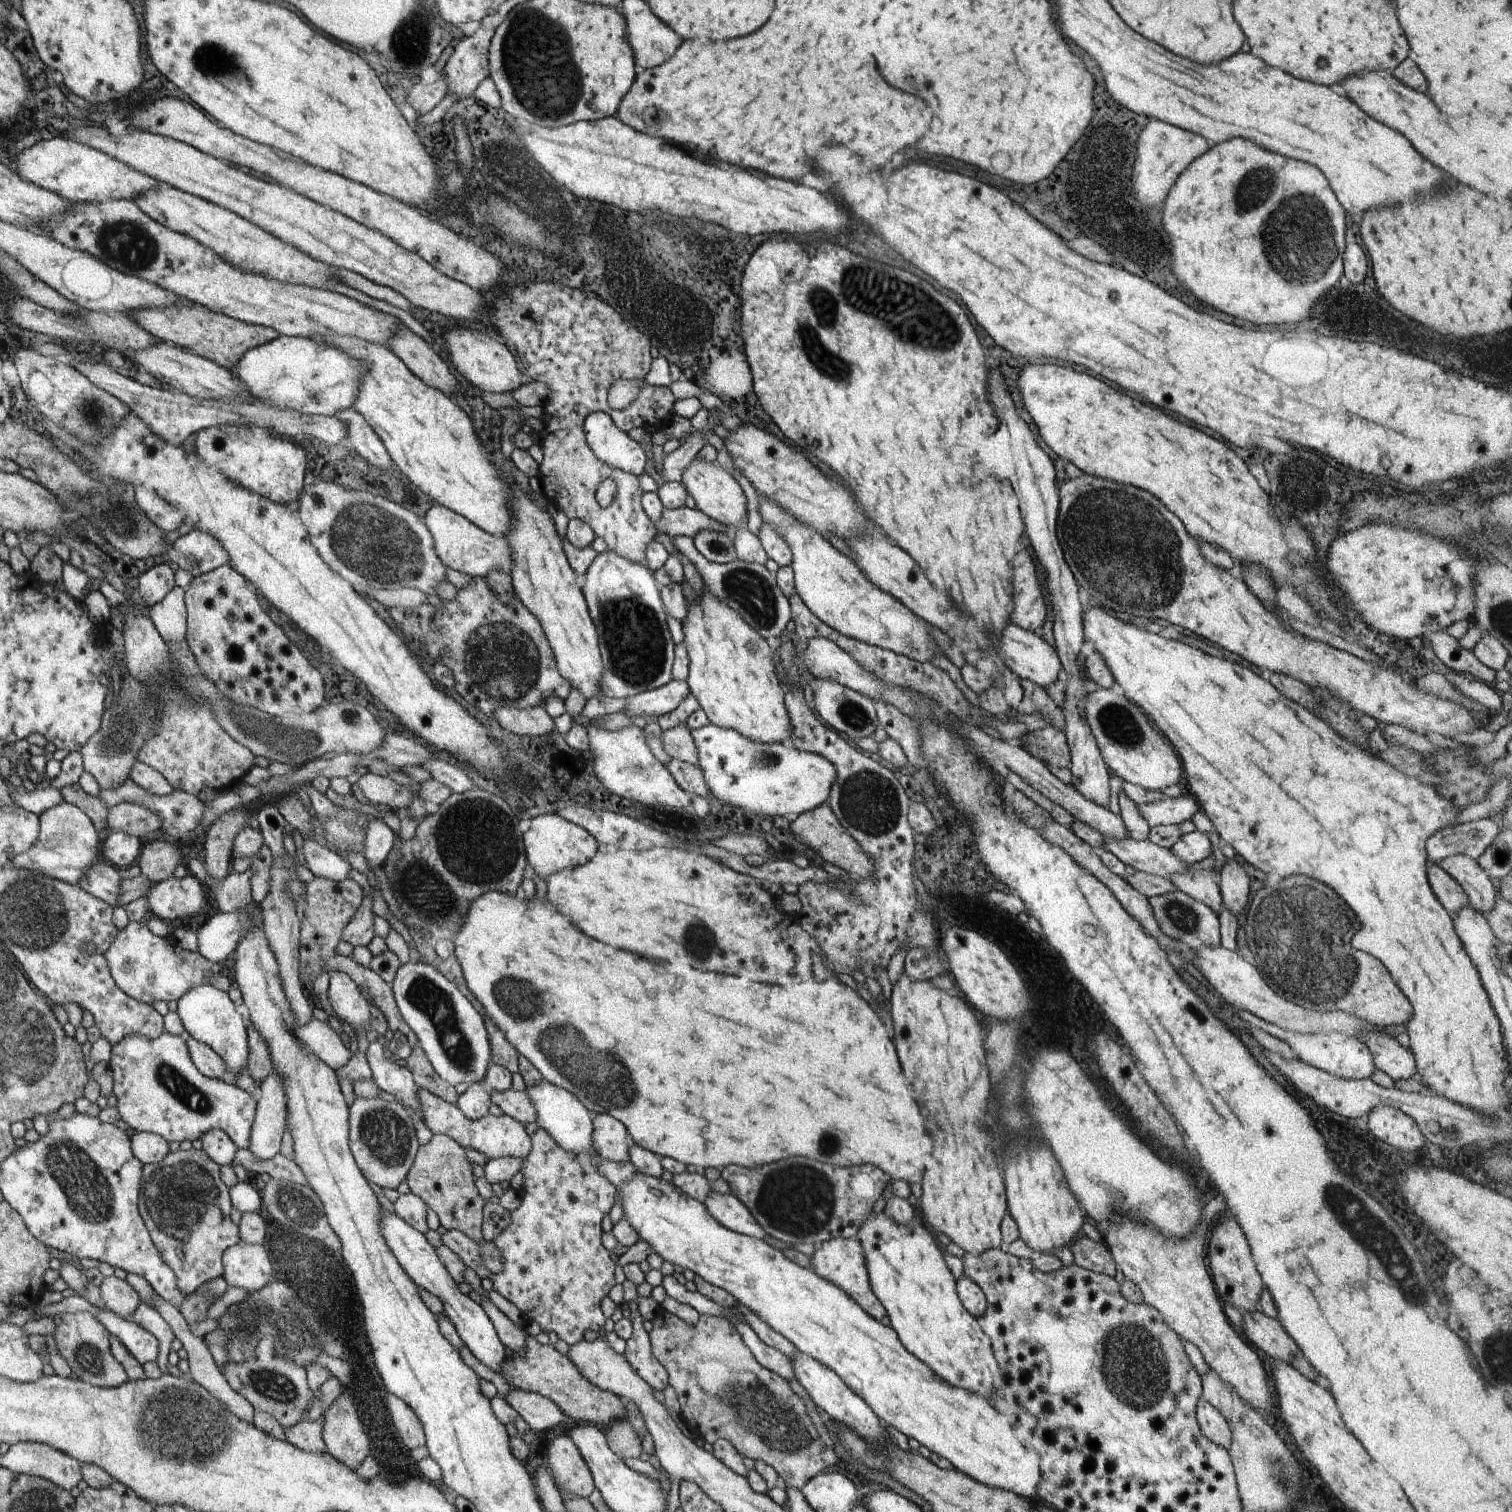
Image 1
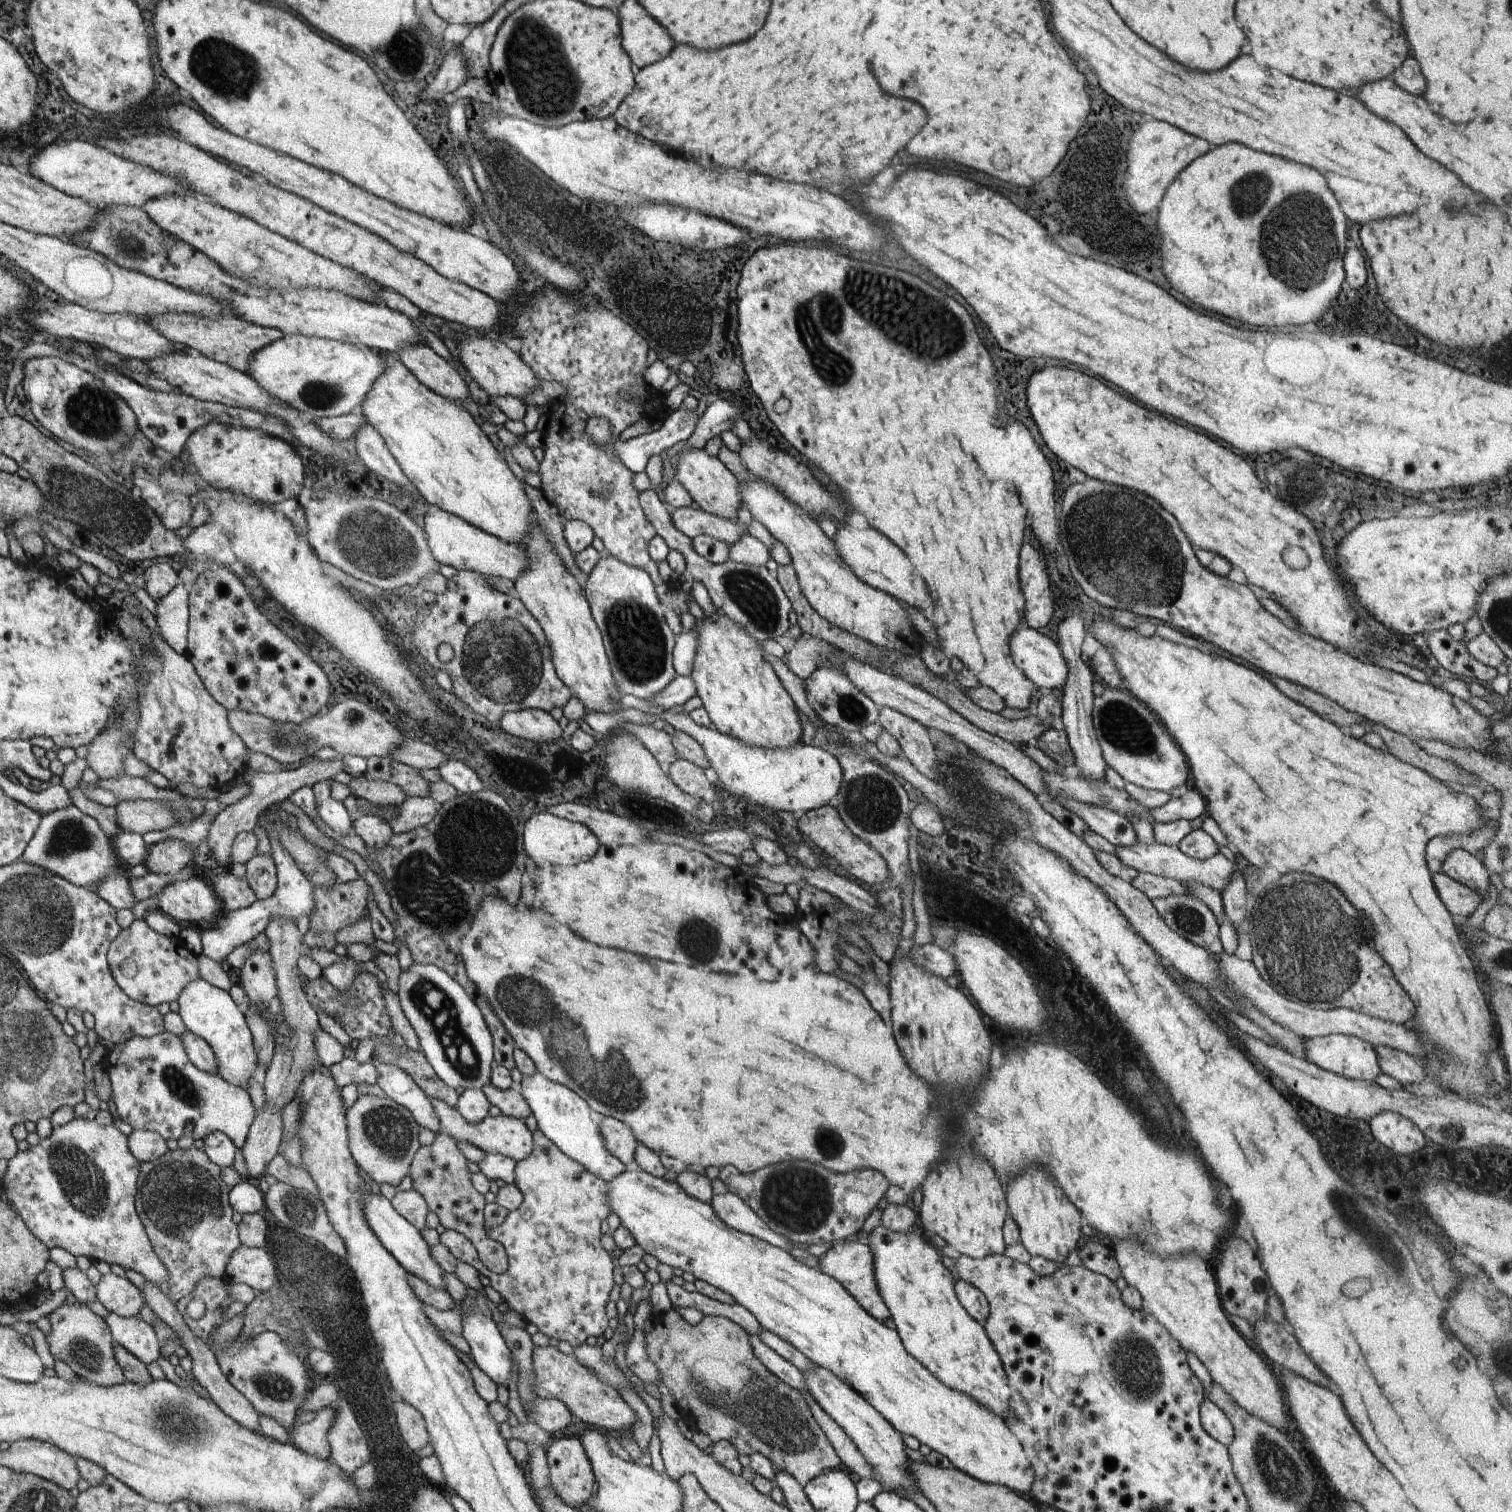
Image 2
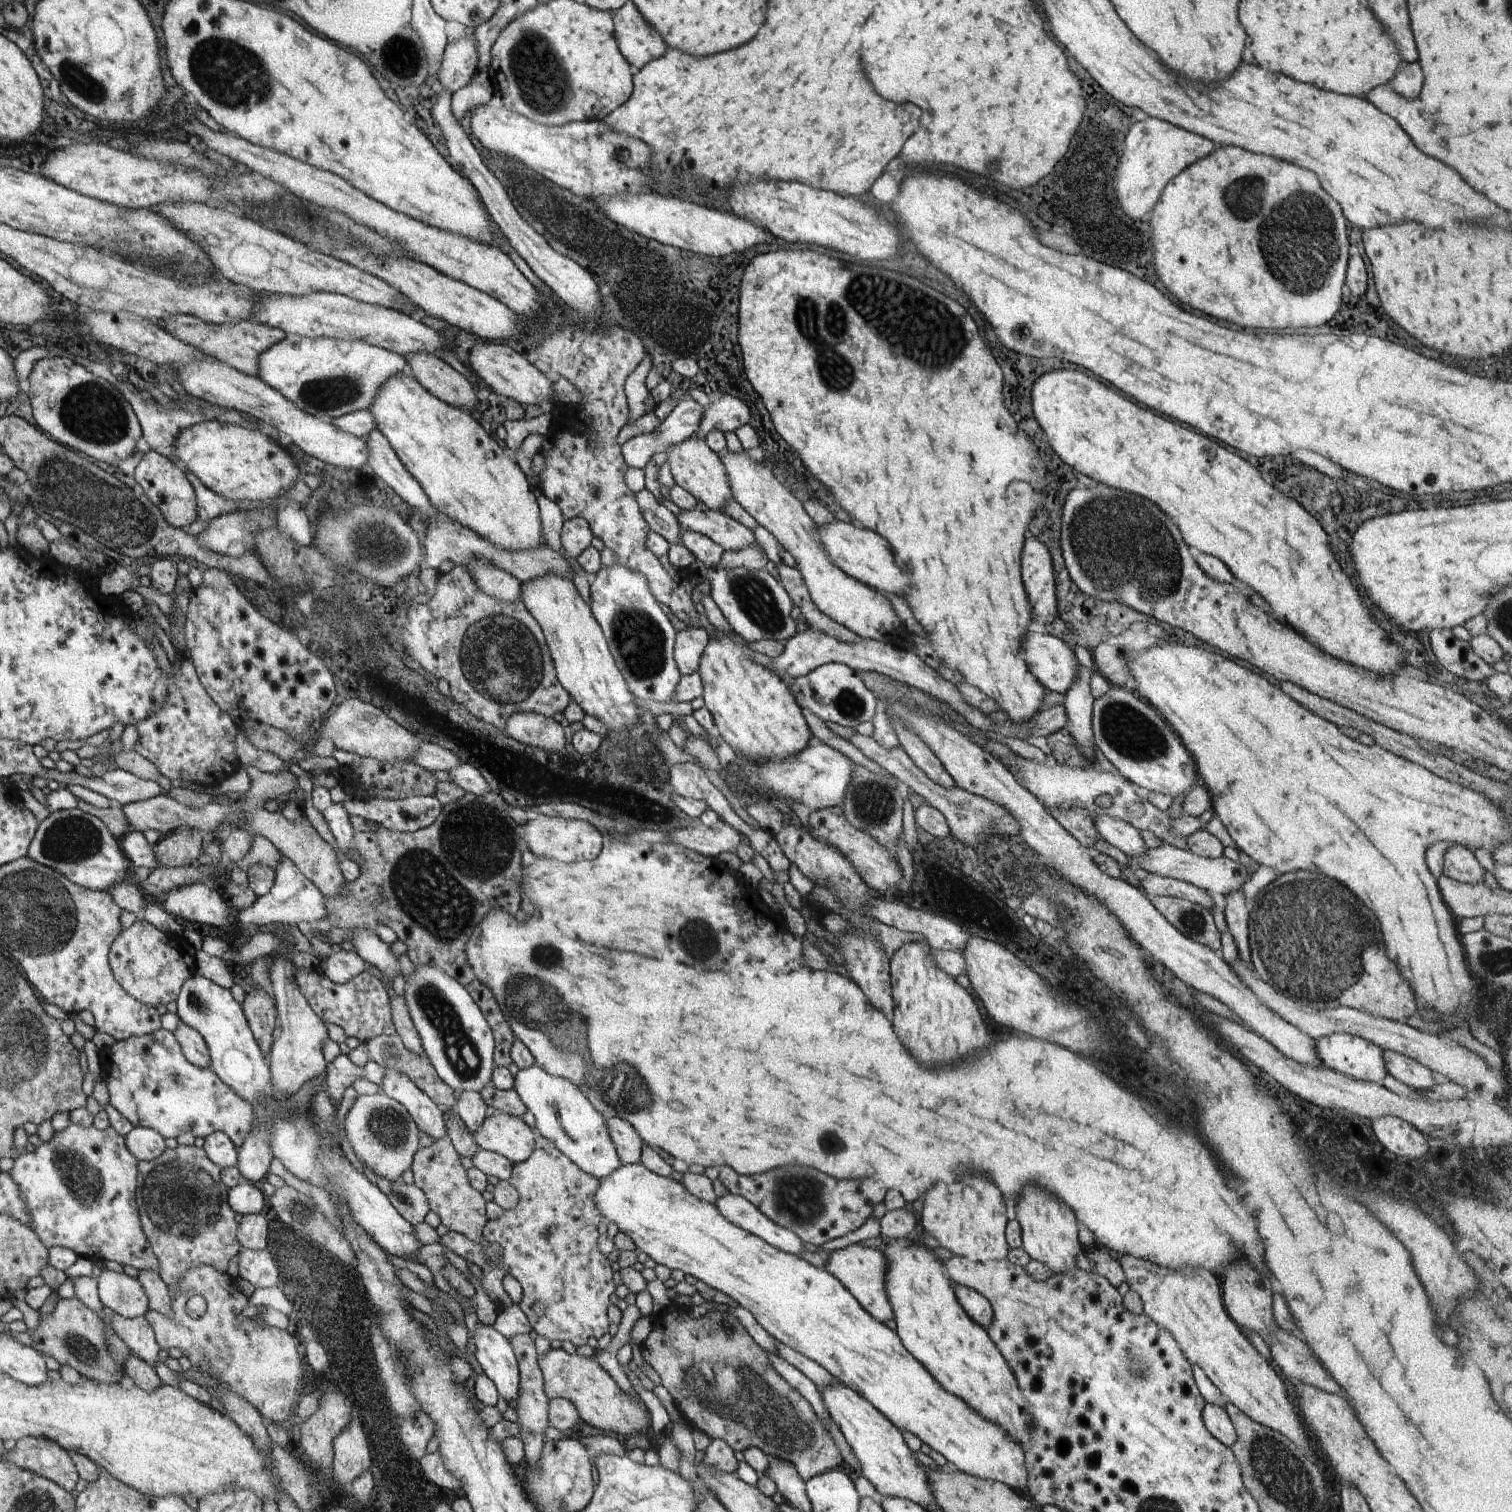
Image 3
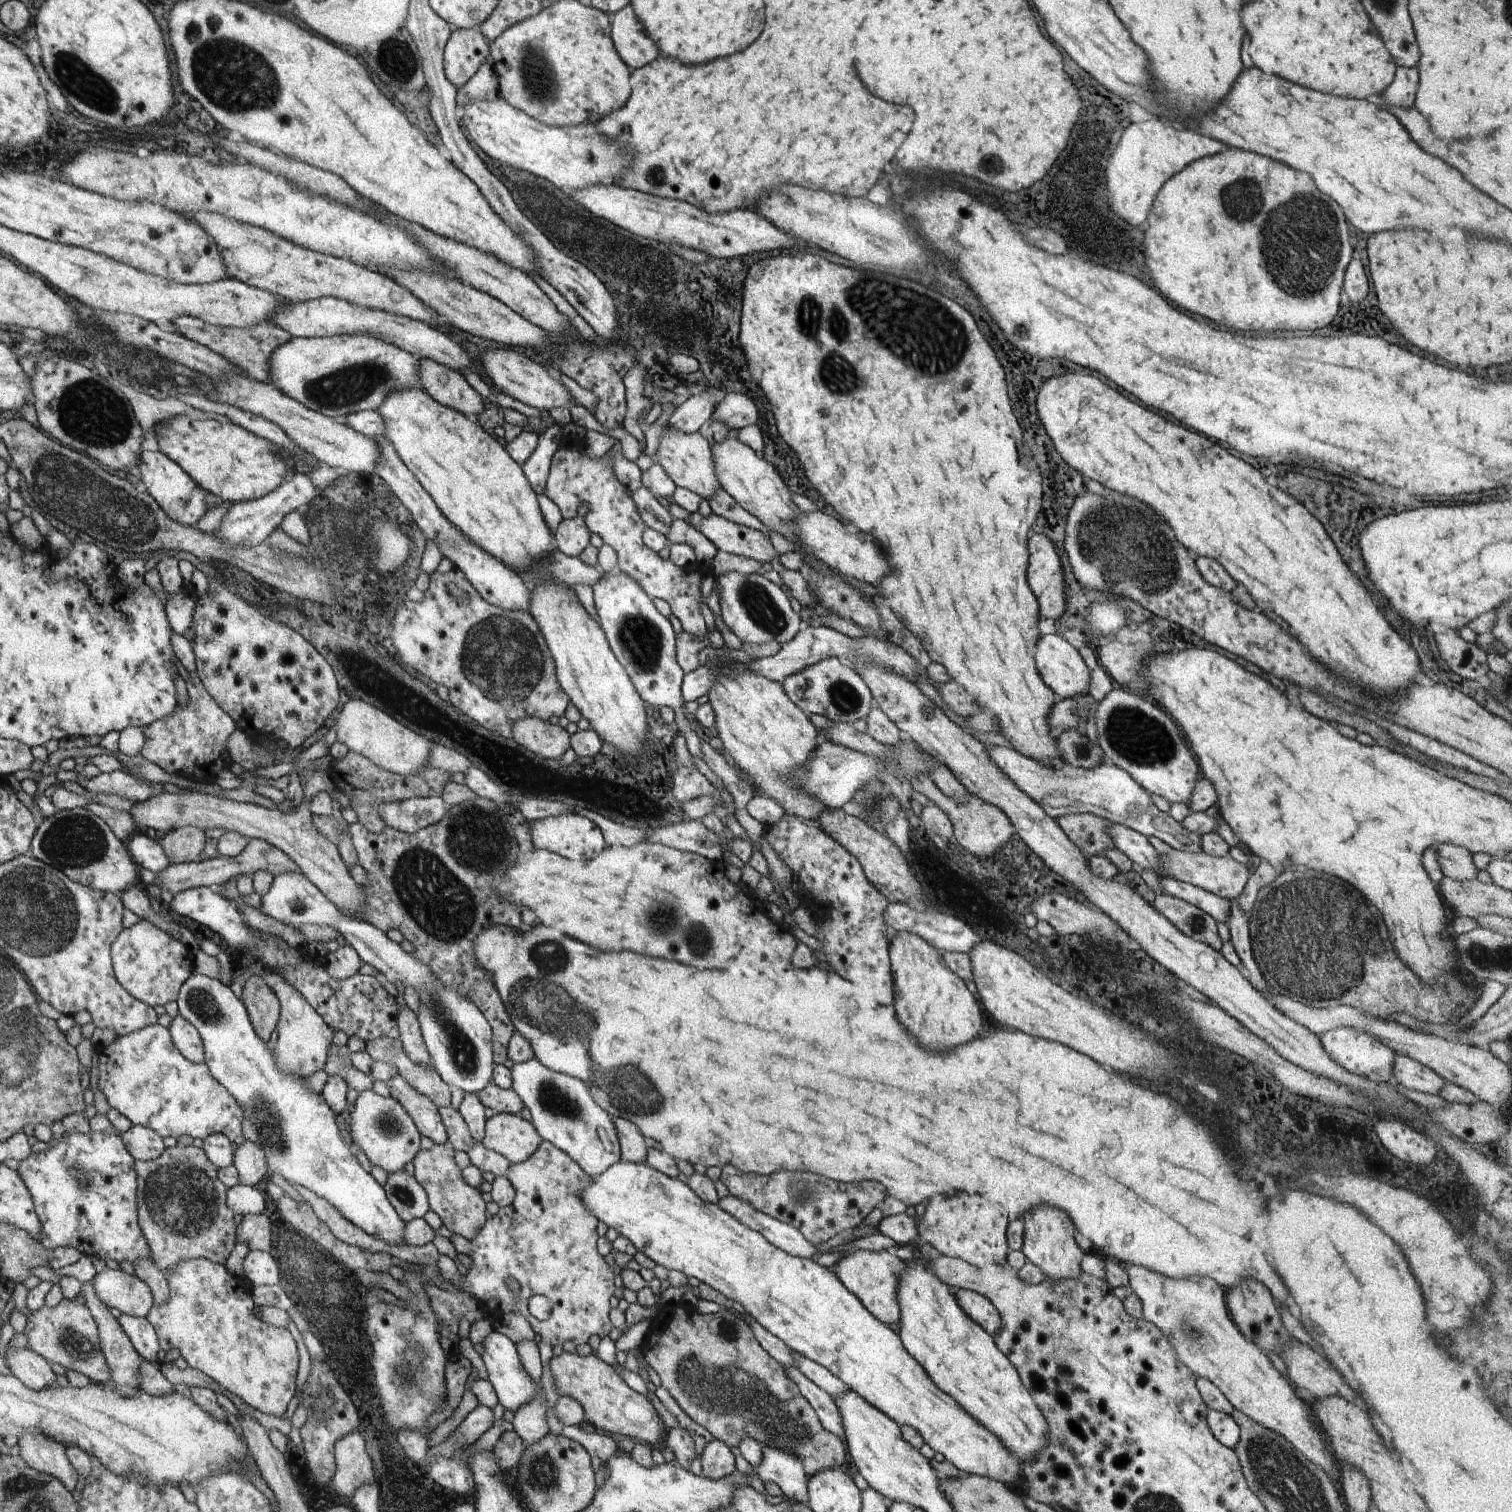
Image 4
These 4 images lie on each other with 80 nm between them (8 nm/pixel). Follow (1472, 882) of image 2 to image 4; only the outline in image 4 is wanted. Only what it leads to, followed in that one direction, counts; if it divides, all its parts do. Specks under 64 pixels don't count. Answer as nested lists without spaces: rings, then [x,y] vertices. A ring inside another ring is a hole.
[[[1441,843],[1433,846],[1436,850],[1436,860],[1440,864],[1443,877],[1456,881],[1473,880],[1477,878],[1476,866],[1473,862],[1473,854],[1466,848]]]

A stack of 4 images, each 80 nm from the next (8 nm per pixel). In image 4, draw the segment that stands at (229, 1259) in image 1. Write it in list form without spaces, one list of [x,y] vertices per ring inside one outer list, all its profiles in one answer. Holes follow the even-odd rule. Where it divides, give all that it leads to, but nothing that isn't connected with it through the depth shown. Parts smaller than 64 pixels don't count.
[[[251,1250],[243,1261],[243,1268],[240,1270],[243,1276],[248,1278],[254,1286],[278,1285],[280,1272],[276,1260],[270,1253],[260,1250]]]

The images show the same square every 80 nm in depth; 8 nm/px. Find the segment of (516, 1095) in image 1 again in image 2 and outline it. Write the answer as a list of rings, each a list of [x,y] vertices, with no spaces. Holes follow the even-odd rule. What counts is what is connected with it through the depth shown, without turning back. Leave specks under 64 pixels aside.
[[[488,1083],[481,1089],[487,1095],[491,1104],[496,1106],[496,1108],[500,1108],[504,1115],[520,1118],[520,1120],[525,1121],[533,1113],[530,1105],[516,1086],[510,1089],[500,1090]]]

